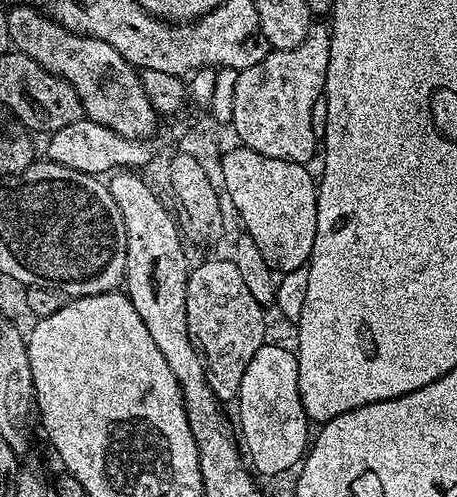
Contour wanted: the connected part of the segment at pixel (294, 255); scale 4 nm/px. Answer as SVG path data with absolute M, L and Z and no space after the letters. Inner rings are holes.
M239 145L223 156L224 195L232 206L238 210L242 218L245 234L260 245L260 253L264 253L264 261L275 273L295 271L306 267L310 262L312 245L316 241L316 209L318 208L318 188L315 176L310 176L309 166L292 161L280 161L272 157L264 157L252 149Z

